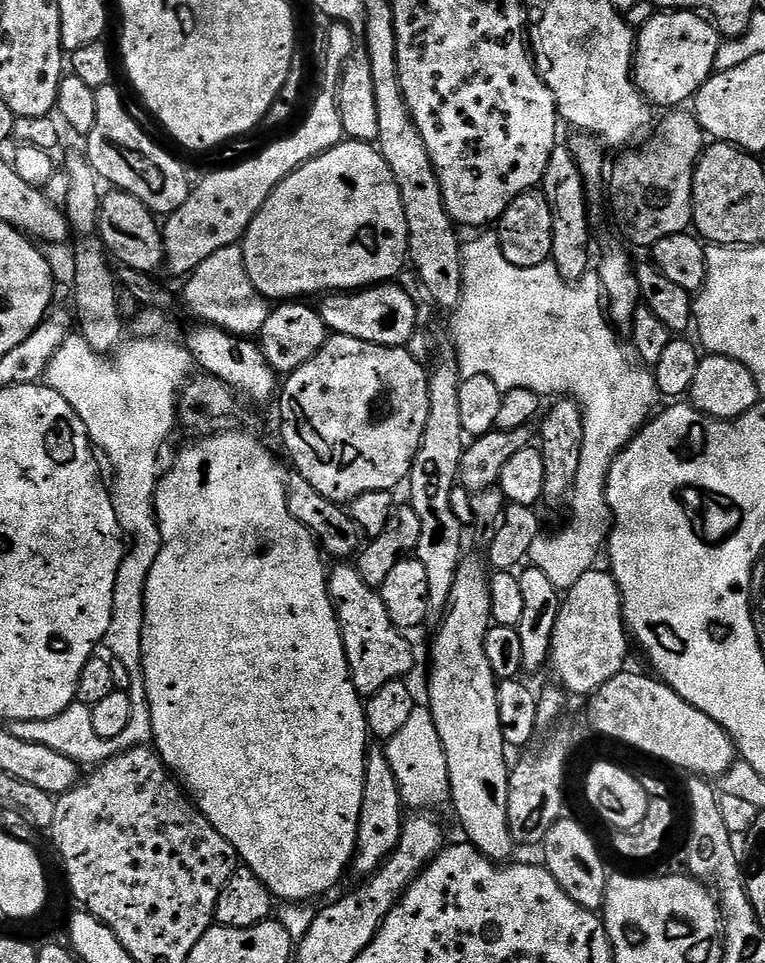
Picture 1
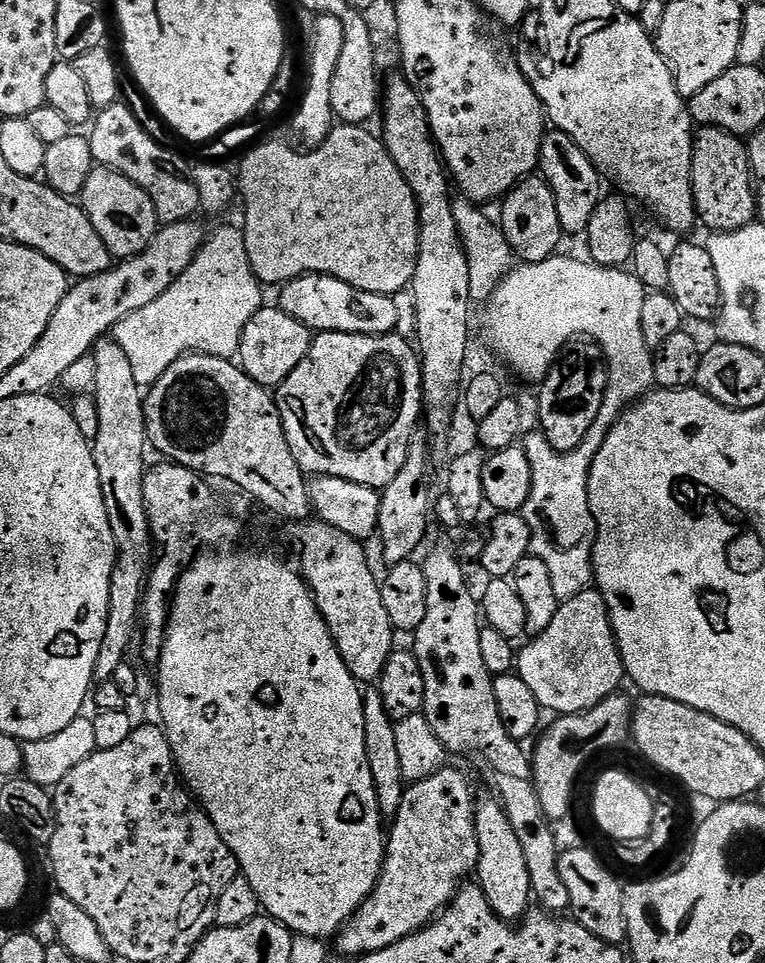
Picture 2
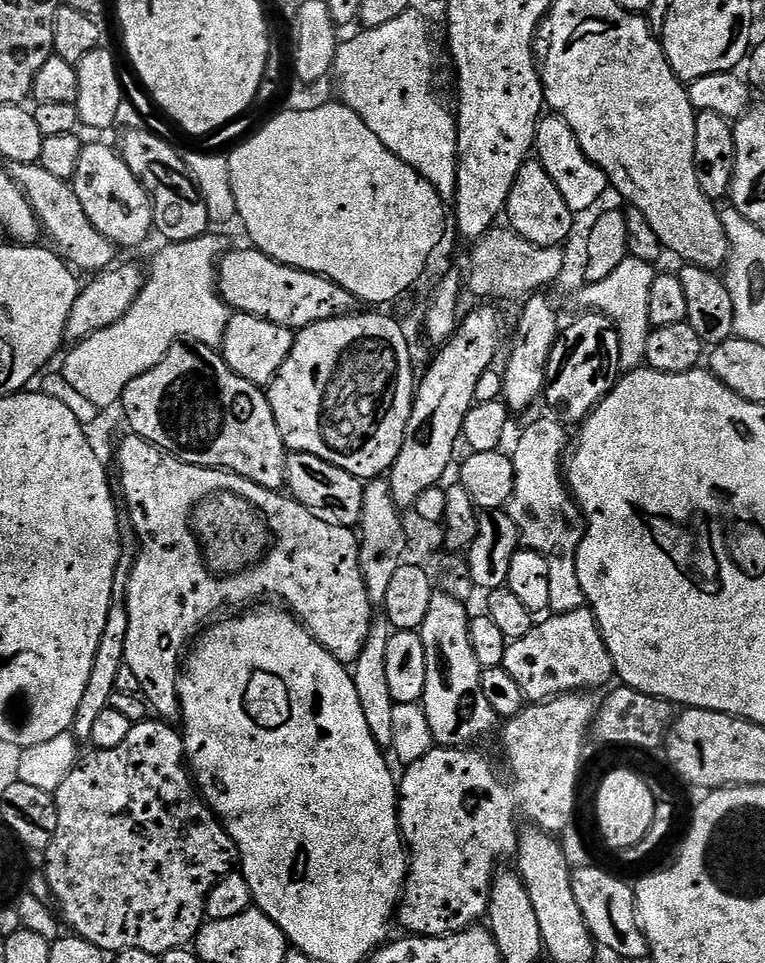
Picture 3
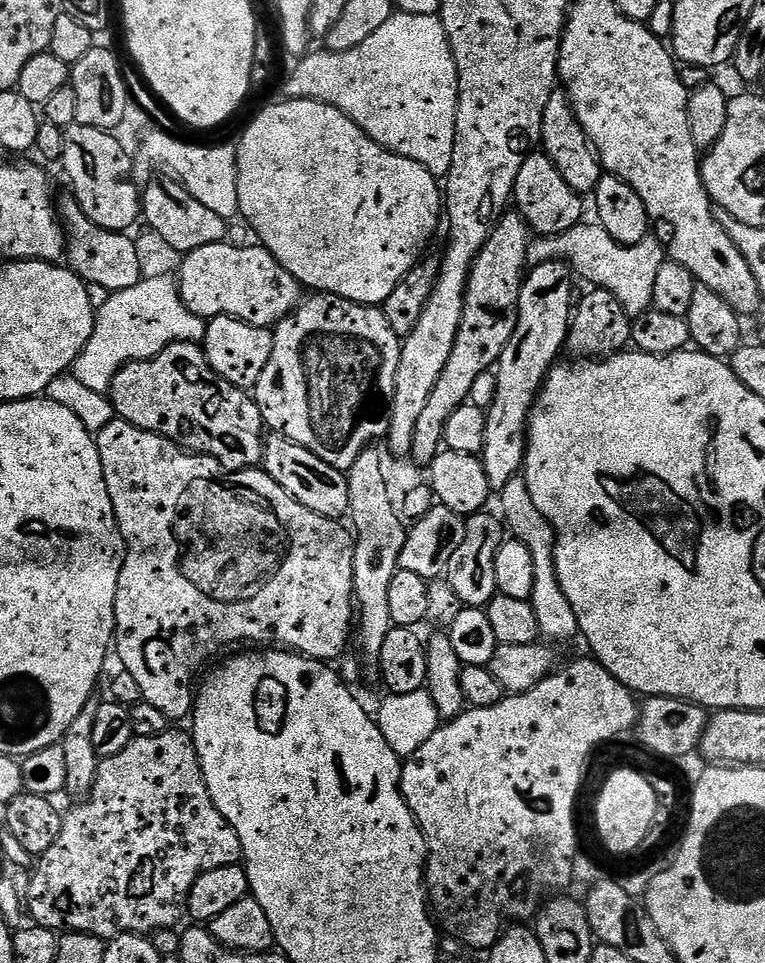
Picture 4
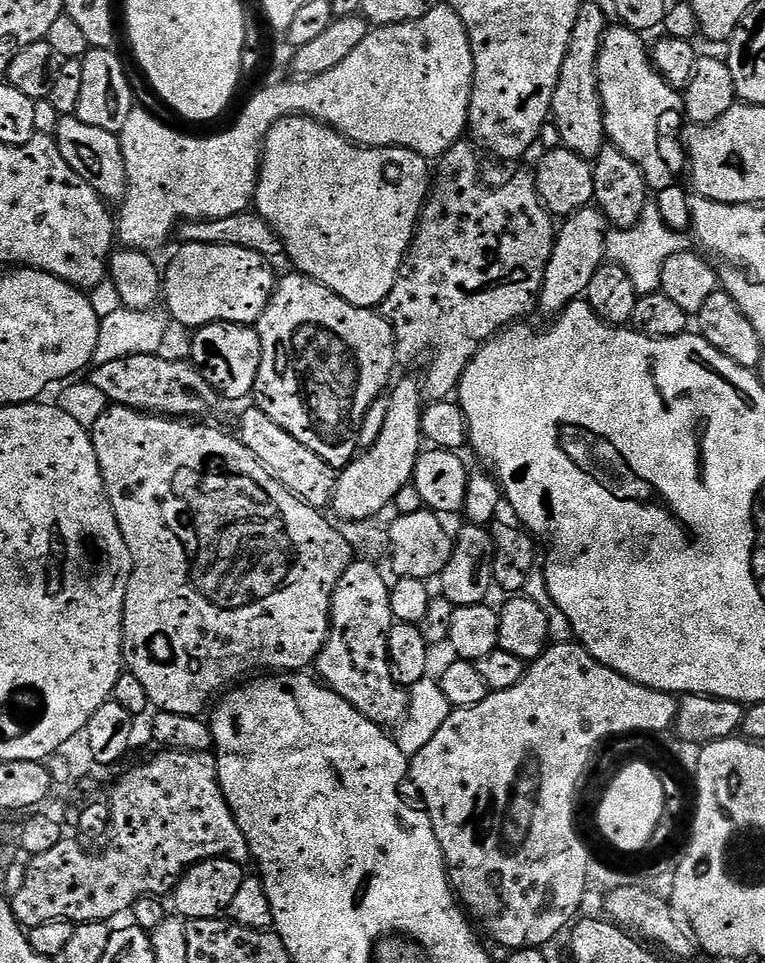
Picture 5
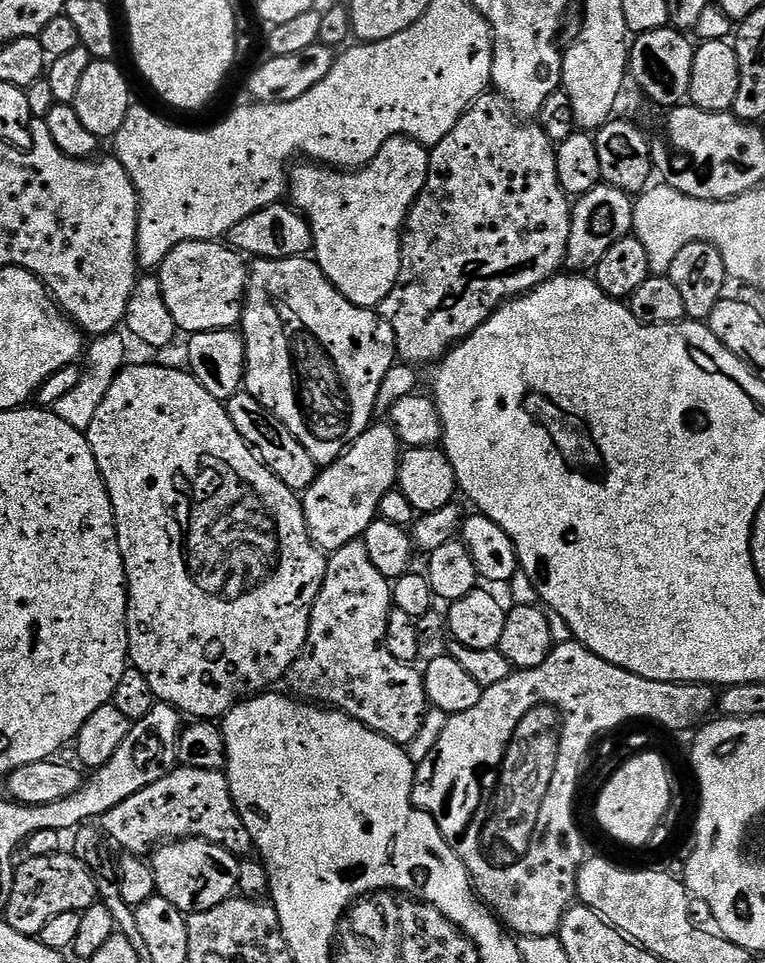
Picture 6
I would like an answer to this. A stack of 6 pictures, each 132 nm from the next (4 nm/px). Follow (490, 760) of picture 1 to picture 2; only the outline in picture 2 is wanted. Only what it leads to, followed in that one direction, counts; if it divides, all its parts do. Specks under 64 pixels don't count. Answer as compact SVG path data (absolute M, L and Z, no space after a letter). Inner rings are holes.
M477 799L474 807L476 810L474 830L478 838L475 879L486 894L486 902L490 902L490 910L494 910L498 918L519 922L524 919L534 900L530 886L530 870L526 870L526 858L522 854L522 846L518 843L518 838L510 826L510 818L506 818L499 800Z

